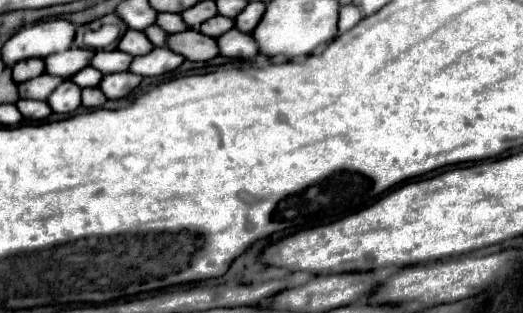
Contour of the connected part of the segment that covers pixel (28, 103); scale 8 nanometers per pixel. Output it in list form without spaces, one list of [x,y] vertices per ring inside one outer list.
[[[20,99],[20,101],[16,103],[16,107],[18,107],[18,111],[20,111],[26,119],[34,119],[34,121],[42,121],[42,119],[46,119],[46,117],[52,113],[46,101]]]

